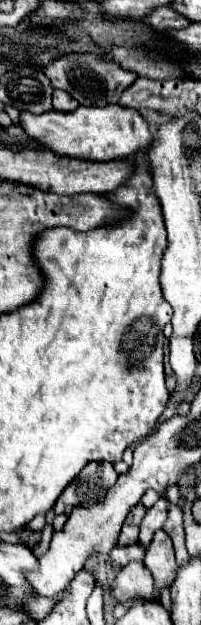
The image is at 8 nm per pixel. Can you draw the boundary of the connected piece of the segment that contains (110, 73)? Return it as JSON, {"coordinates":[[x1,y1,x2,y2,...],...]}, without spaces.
{"coordinates":[[64,55,44,67,44,75,52,81,54,89,68,91,80,105,110,105,118,103,120,91,136,81,136,73,122,71,116,63,94,61,96,55]]}

